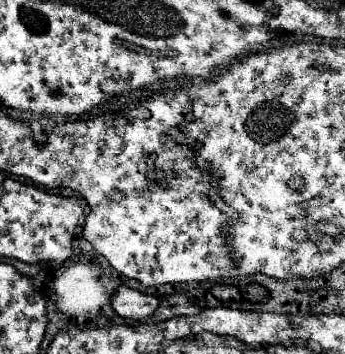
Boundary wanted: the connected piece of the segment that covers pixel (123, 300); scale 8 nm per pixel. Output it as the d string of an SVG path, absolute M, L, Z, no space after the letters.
M119 287L111 299L111 305L117 311L117 315L139 321L155 313L159 299L153 295L145 295L135 289L129 289L129 287Z

